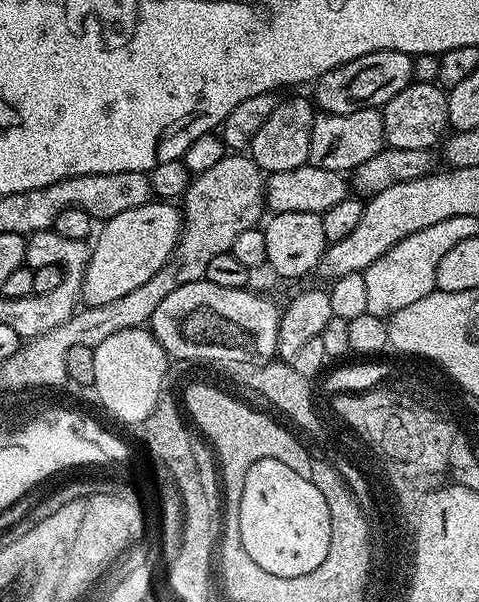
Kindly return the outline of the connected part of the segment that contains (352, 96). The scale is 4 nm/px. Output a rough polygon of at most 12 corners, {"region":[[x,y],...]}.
{"region":[[376,51],[316,80],[330,115],[384,108],[414,82],[413,56]]}

